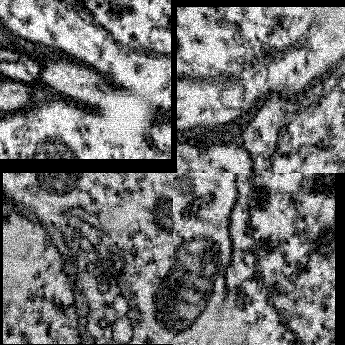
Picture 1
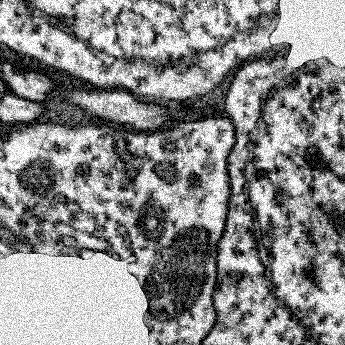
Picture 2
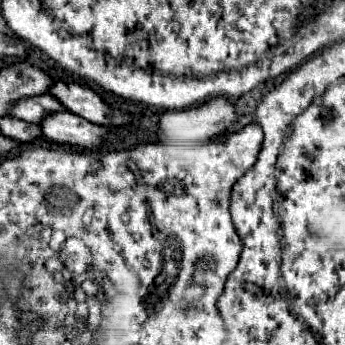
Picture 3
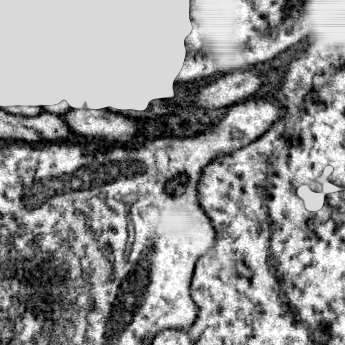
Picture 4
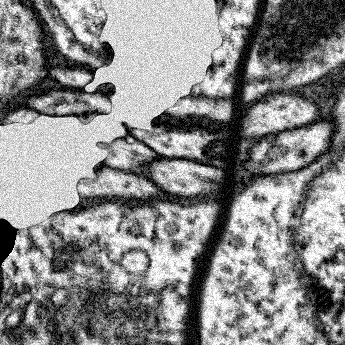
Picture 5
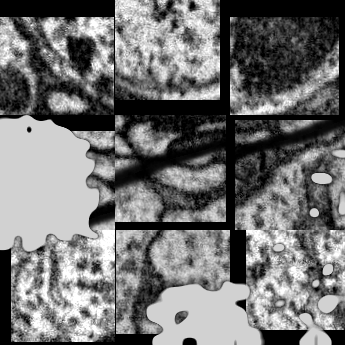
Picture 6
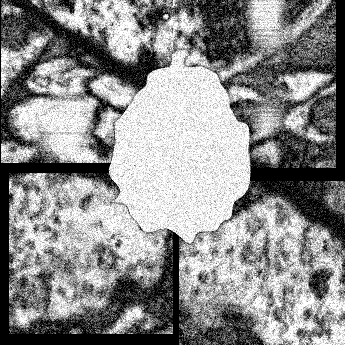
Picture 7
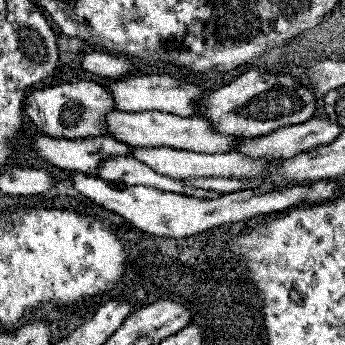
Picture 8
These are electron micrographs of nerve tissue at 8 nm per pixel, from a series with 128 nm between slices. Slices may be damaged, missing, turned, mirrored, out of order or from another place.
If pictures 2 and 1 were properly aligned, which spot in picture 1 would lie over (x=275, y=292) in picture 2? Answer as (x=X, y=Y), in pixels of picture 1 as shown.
(x=275, y=310)

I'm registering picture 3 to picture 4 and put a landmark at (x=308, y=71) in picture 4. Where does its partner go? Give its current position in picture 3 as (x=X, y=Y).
(x=320, y=86)

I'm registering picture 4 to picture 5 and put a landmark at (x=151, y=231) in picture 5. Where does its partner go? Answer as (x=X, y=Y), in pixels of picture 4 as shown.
(x=99, y=185)

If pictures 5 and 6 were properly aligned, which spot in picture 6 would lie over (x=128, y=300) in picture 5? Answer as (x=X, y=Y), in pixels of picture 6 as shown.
(x=94, y=269)

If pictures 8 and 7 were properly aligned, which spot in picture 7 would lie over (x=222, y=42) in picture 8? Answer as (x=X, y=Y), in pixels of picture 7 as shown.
(x=200, y=57)

